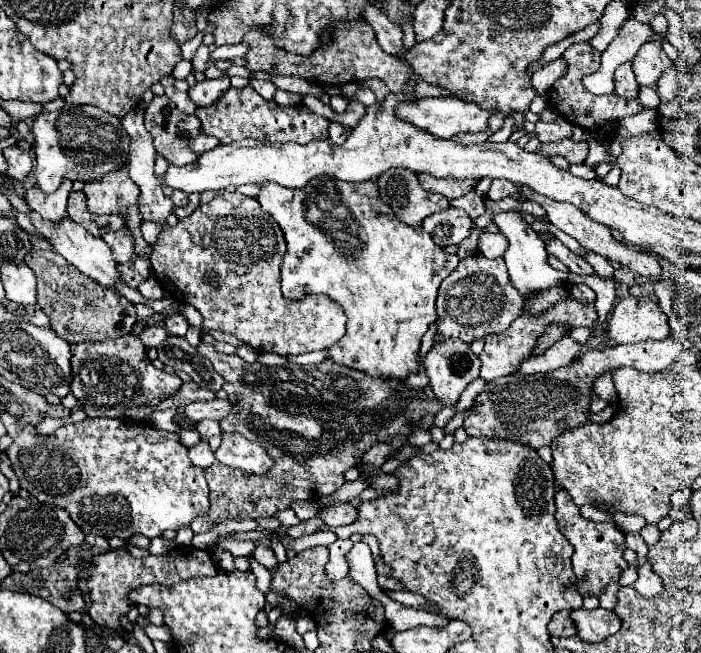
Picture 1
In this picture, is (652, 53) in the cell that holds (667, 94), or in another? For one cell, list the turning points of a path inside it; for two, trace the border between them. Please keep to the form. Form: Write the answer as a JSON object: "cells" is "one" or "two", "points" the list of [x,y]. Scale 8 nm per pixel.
{"cells":"two","points":[[657,83],[659,81],[659,78],[661,78],[661,76],[663,75],[663,72],[667,70],[667,68],[670,68],[674,63]]}

